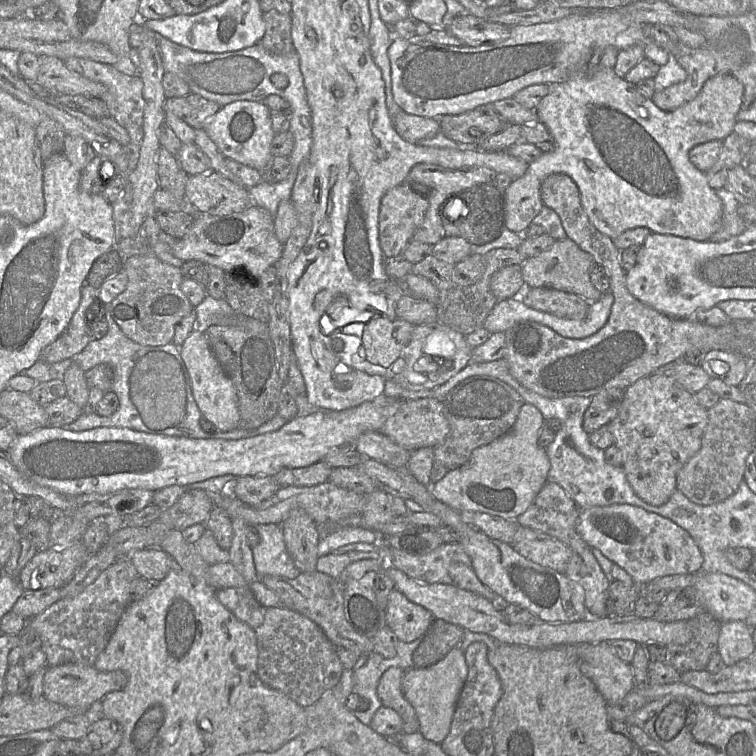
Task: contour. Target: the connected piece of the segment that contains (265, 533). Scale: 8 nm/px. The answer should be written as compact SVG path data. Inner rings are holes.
M259 524L254 529L260 537L259 543L251 548L258 579L267 575L296 578L300 570L287 552L281 526Z

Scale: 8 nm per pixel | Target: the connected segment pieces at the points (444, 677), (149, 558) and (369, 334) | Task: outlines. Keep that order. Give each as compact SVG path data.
M460 646L453 648L443 659L426 668L405 670L402 690L405 698L414 707L419 732L429 741L440 744L451 729L451 723L460 693L467 679L468 668Z
M149 547L132 552L129 558L138 575L157 583L163 580L175 566L173 559L158 547Z
M372 318L362 335L367 361L385 368L392 367L411 340L414 328L401 319Z

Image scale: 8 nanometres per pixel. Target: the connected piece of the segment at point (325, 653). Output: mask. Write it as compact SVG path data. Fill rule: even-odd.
M268 607L263 623L255 629L258 648L258 677L268 687L281 691L301 707L314 704L322 694L334 688L343 673L337 651L323 630L307 617L284 607Z

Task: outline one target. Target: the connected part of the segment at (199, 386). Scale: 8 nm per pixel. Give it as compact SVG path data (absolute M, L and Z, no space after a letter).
M195 329L180 346L180 355L189 373L192 395L203 418L222 432L238 428L239 410L235 387L212 353L203 332Z

